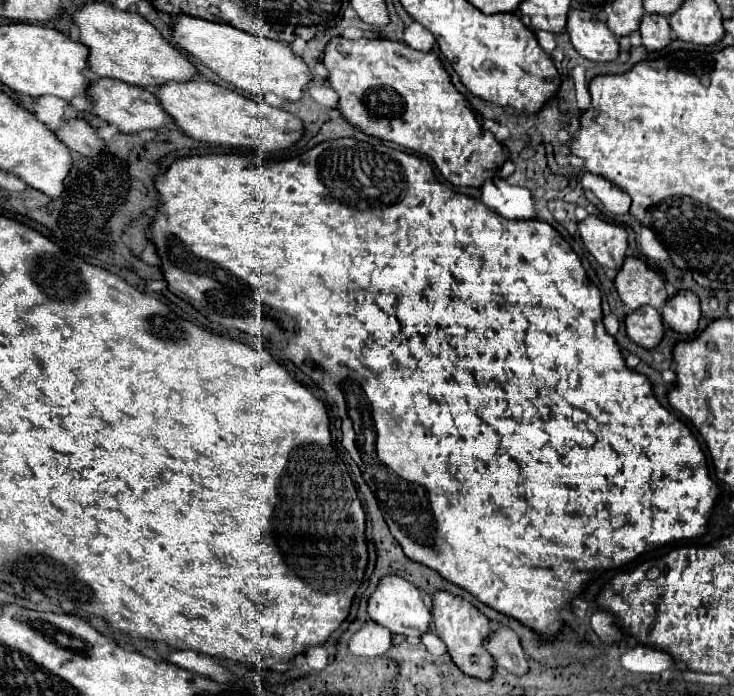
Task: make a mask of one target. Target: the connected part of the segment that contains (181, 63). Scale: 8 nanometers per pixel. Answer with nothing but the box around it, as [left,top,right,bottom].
[73,2,197,88]

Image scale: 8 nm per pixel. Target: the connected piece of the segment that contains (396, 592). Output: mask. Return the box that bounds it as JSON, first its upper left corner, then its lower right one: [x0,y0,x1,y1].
[367,574,431,636]

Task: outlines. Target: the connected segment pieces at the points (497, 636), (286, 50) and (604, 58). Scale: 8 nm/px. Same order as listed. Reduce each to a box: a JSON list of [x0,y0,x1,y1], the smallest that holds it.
[[485,624,529,674],[171,14,313,100],[567,10,619,62]]

